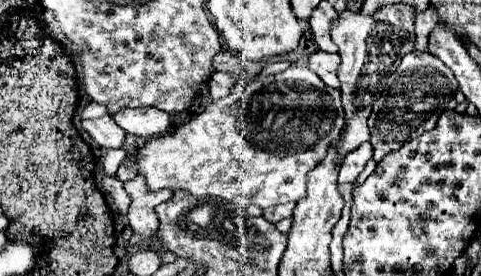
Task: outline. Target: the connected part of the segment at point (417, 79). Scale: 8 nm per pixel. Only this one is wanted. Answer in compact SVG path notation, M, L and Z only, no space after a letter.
M427 51L405 55L397 71L389 77L389 87L373 103L373 111L367 121L375 161L381 161L383 155L399 149L405 141L409 141L409 135L423 135L425 131L431 131L439 115L447 109L447 103L453 99L455 91L457 79L435 55Z

